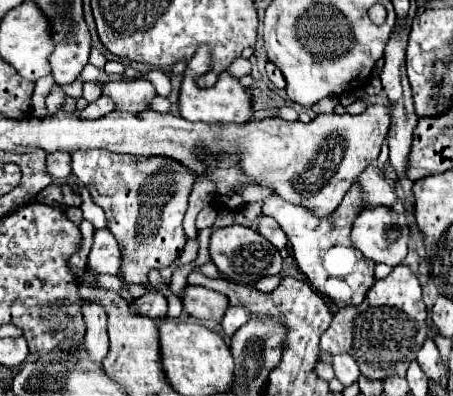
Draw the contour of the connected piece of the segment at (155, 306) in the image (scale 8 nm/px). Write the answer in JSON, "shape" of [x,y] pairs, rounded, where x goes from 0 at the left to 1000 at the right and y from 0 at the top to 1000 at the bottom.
{"shape":[[[333,730],[320,745],[311,745],[307,755],[298,755],[294,775],[307,795],[325,795],[333,806],[347,806],[369,790],[369,750],[355,735]]]}

